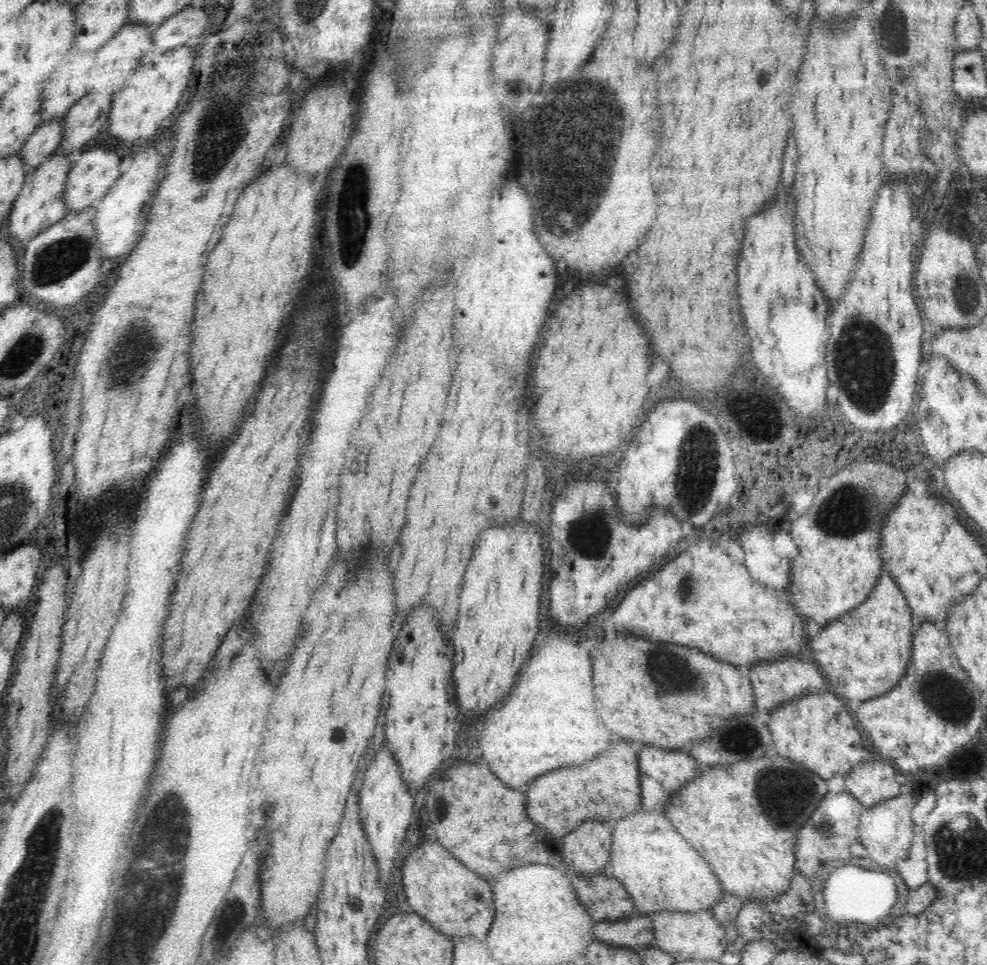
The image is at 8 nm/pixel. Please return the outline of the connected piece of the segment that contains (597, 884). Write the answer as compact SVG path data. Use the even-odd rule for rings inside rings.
M572 872L570 879L575 893L595 922L615 921L636 914L628 891L618 879L610 878L608 872L591 875Z

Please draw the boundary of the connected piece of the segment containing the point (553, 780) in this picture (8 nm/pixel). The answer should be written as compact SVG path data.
M620 742L600 756L592 758L582 766L568 766L560 770L552 770L534 778L529 782L526 790L528 816L542 828L550 828L552 820L552 834L562 838L574 826L578 826L584 816L586 820L608 821L618 820L640 806L640 780L638 780L638 756L636 750L628 742Z

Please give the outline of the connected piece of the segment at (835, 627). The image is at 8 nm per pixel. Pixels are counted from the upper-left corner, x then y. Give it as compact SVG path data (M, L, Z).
M884 568L880 580L873 586L872 594L868 594L866 602L862 602L844 618L836 618L836 622L828 622L820 634L812 636L808 642L809 658L816 663L828 684L828 690L836 695L842 694L850 700L870 700L879 697L884 692L892 690L906 672L912 656L912 614L906 604L906 597L899 586L894 584Z

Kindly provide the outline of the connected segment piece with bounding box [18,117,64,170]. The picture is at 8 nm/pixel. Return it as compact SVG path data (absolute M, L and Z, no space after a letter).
M62 117L54 118L44 122L38 127L22 146L18 153L21 161L28 166L30 170L35 169L40 163L46 162L52 157L57 146L62 140Z

